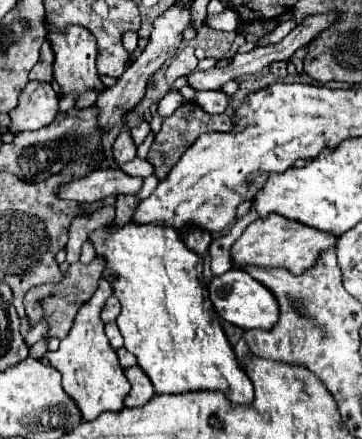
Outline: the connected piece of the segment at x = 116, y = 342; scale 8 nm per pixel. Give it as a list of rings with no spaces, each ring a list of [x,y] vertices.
[[[108,322],[108,324],[104,326],[104,332],[106,332],[106,336],[108,336],[108,340],[110,340],[110,346],[112,346],[114,350],[122,348],[122,334],[120,334],[116,322]]]

